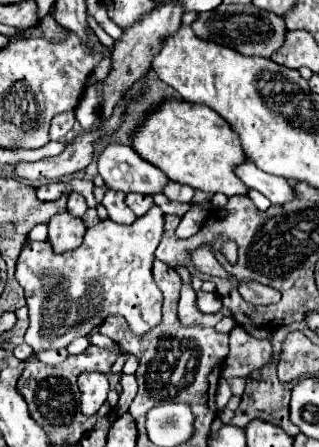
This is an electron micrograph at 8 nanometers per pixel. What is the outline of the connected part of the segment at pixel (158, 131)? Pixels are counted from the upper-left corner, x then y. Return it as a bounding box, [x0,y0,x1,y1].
[132,100,248,198]

